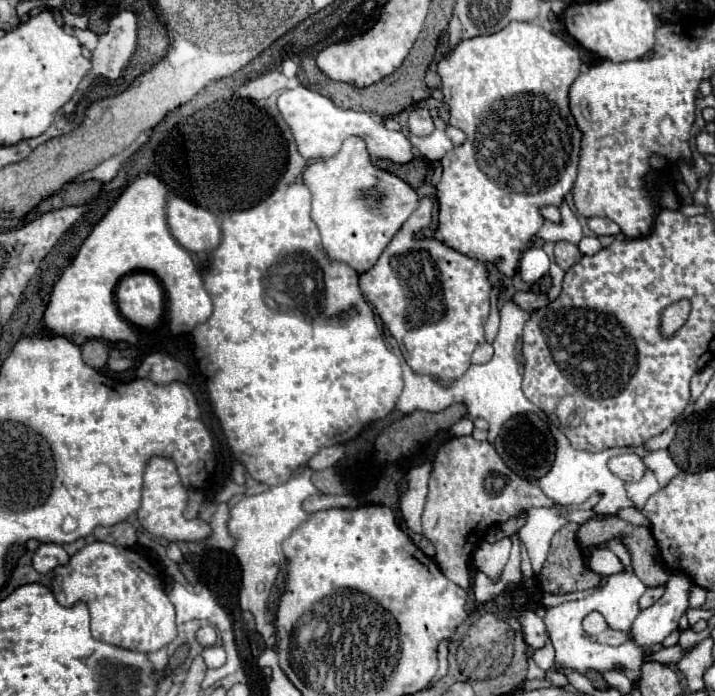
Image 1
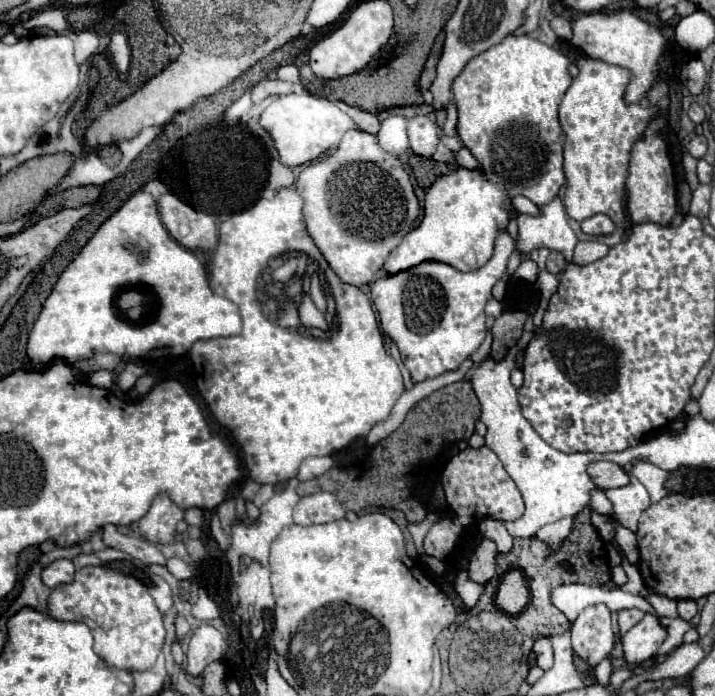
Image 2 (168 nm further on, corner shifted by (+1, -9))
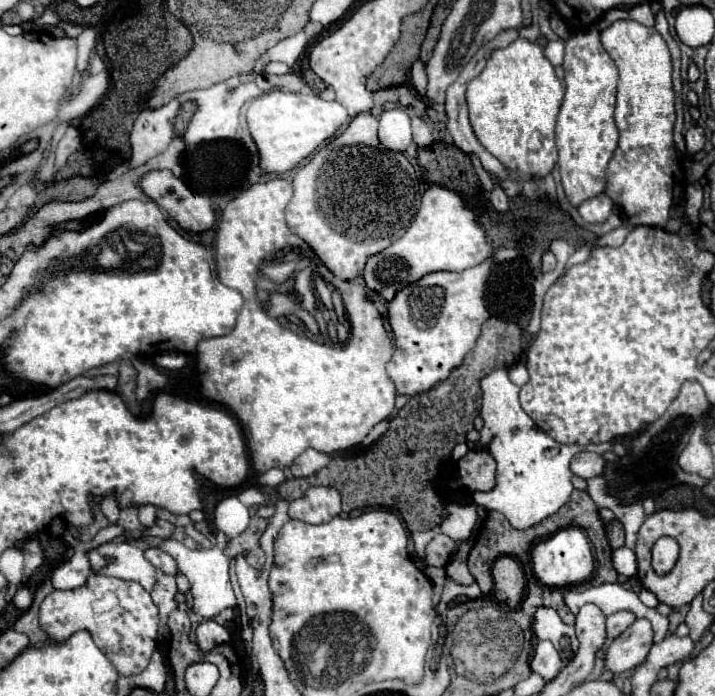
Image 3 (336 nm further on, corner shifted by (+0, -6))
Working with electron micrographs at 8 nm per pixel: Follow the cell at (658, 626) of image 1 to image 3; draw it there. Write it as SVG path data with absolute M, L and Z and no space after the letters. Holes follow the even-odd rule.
M637 619L605 651L605 669L611 673L631 671L641 665L653 645L653 629L647 619Z

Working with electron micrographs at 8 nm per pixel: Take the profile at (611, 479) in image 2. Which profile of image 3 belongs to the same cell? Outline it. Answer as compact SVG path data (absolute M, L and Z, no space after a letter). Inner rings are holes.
M583 451L583 453L577 453L571 461L571 469L575 475L583 477L583 479L591 479L591 477L597 477L603 473L603 465L605 465L605 459L597 453L589 453L589 451Z

